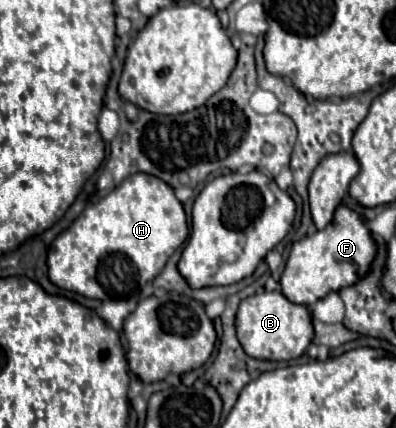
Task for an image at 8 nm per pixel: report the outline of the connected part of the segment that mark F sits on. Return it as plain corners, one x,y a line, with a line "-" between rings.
339,206
333,222
327,228
293,244
279,284
287,300
293,304
311,306
325,294
337,292
345,288
345,284
353,284
353,280
357,280
357,276
369,268
369,260
373,260
373,256
375,242
363,218
359,218
353,210

